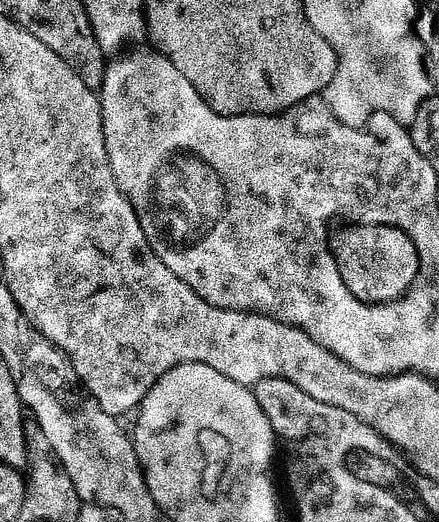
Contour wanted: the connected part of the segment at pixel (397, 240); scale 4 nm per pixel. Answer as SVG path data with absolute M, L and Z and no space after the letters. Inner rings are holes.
M351 227L349 231L342 230L333 235L330 247L344 285L356 300L369 306L385 306L405 299L415 287L422 270L419 252L411 238L400 229L367 228L364 237L363 228Z

